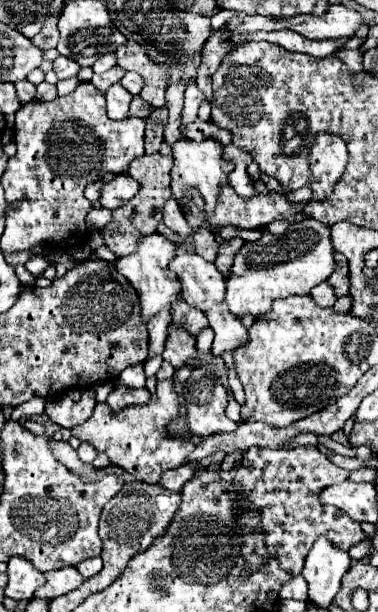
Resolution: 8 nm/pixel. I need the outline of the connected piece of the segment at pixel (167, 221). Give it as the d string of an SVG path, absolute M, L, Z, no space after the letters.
M170 199L166 203L166 207L164 207L164 219L162 221L164 221L164 225L170 231L174 231L174 233L180 235L178 247L182 247L182 249L186 249L190 253L196 253L196 249L192 245L192 235L196 233L196 229L186 223L186 219L184 219L184 215L182 215L182 211L180 211L180 207L178 207L178 203L174 199Z

